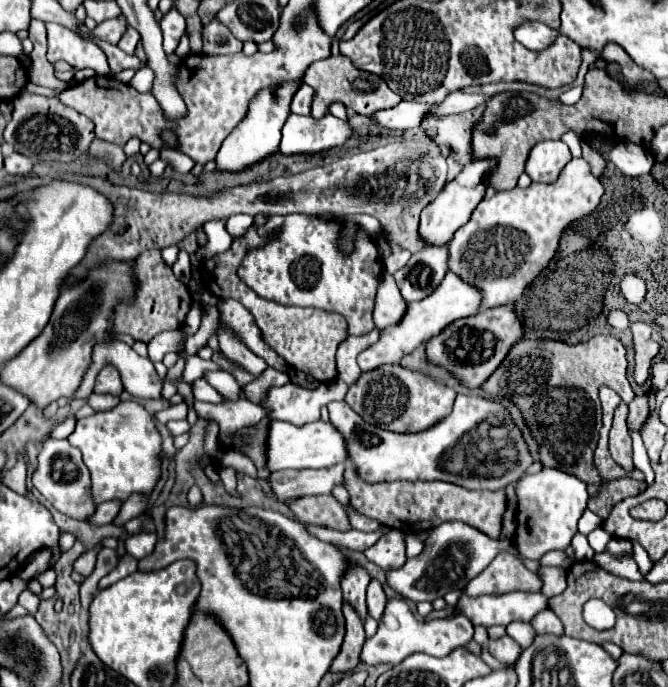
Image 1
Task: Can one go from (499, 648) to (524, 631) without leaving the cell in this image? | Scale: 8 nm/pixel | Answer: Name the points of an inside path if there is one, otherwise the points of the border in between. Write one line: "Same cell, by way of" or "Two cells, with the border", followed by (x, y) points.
Two cells, with the border (506, 635), (512, 638), (512, 640), (515, 640), (523, 649)

